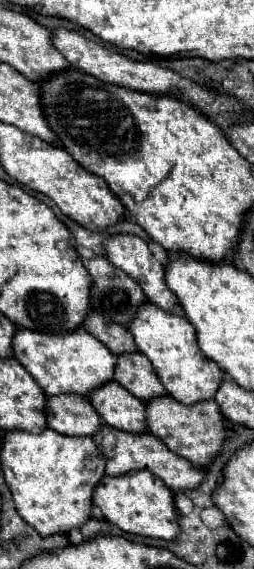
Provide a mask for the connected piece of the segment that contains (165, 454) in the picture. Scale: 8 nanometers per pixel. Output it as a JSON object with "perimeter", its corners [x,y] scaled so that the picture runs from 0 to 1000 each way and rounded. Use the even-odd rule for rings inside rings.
{"perimeter":[[[402,747],[394,757],[362,764],[362,775],[386,782],[402,803],[417,807],[417,831],[425,835],[488,835],[488,831],[583,824],[622,842],[638,842],[646,852],[669,856],[669,859],[764,859],[803,842],[795,828],[780,828],[780,824],[764,828],[748,810],[732,810],[724,803],[685,800],[654,786],[654,779],[638,779],[622,768],[606,768],[591,761],[528,764],[528,761],[496,761],[496,757],[449,754],[433,747]]]}

